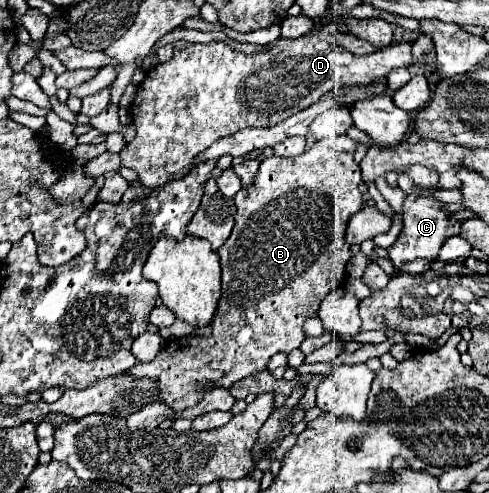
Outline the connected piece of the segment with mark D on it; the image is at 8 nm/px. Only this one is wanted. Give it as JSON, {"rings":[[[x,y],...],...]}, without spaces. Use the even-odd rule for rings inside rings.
{"rings":[[[324,24],[318,26],[314,32],[294,40],[278,38],[276,42],[264,46],[262,52],[254,54],[238,52],[226,42],[218,40],[210,44],[190,44],[184,50],[176,50],[168,62],[158,64],[138,86],[136,98],[130,106],[132,124],[136,126],[136,138],[130,144],[126,144],[126,148],[120,152],[122,164],[138,172],[140,182],[144,182],[144,186],[162,188],[166,182],[180,180],[186,174],[190,174],[192,158],[204,152],[212,142],[228,134],[236,134],[236,130],[274,126],[300,112],[302,108],[312,106],[336,86],[370,84],[386,76],[392,68],[406,66],[412,60],[410,42],[392,44],[368,56],[354,56],[336,42],[336,34],[336,24]]]}

